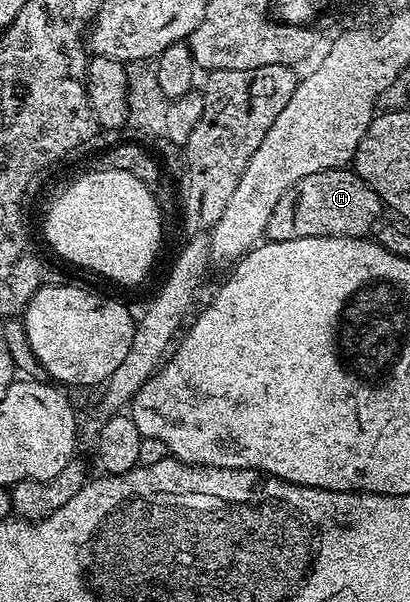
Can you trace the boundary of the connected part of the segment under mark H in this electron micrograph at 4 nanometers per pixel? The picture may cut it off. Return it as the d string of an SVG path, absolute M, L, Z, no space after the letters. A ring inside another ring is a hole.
M348 167L332 168L319 174L307 174L295 182L295 186L287 189L283 198L275 202L275 210L271 210L265 236L269 240L293 240L299 235L365 238L374 231L381 212L383 205L375 190L371 190L371 186L367 186L367 182L363 182L356 171ZM305 220L309 220L309 224L305 224Z

